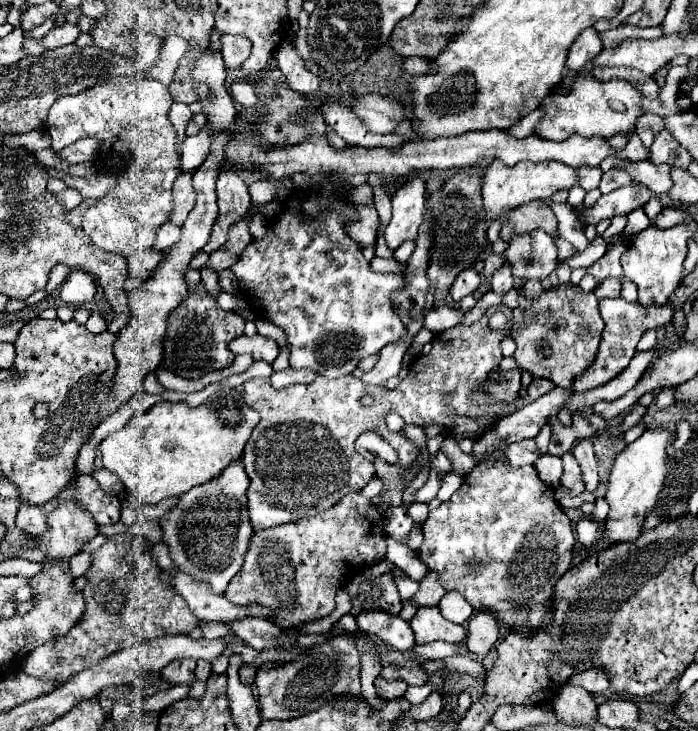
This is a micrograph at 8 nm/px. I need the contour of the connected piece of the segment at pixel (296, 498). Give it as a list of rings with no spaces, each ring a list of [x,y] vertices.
[[[352,375],[340,379],[316,377],[308,385],[296,383],[280,391],[272,387],[269,378],[252,378],[244,383],[244,399],[260,413],[260,423],[242,455],[250,479],[248,513],[254,531],[314,517],[336,505],[346,493],[360,491],[372,479],[370,461],[364,461],[354,449],[354,441],[360,433],[370,429],[370,421],[366,419],[364,407],[356,405],[356,379]]]

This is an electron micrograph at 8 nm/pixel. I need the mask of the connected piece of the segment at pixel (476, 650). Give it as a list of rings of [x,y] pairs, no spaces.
[[[490,611],[476,613],[468,621],[468,635],[466,635],[466,647],[474,655],[486,655],[494,643],[498,641],[498,619]]]

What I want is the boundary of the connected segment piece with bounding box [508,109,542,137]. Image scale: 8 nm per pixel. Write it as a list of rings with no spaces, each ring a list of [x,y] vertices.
[[[536,109],[530,115],[526,115],[520,123],[510,127],[508,133],[514,135],[514,137],[530,137],[534,133],[534,125],[540,123],[540,119],[542,119],[542,109]]]

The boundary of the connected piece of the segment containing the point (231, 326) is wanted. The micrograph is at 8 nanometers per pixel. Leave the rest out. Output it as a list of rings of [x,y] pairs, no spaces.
[[[198,285],[196,289],[190,287],[190,293],[184,303],[170,317],[168,335],[164,341],[162,367],[184,379],[200,379],[210,371],[222,371],[230,367],[234,361],[234,353],[228,349],[228,343],[244,335],[244,325],[244,317],[230,315],[220,309],[216,299],[206,293],[204,285]]]

